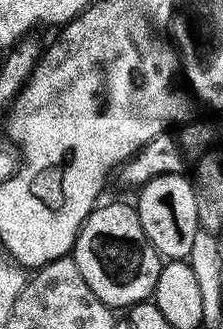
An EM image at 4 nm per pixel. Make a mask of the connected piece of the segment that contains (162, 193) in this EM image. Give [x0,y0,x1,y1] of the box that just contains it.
[134,174,198,260]

